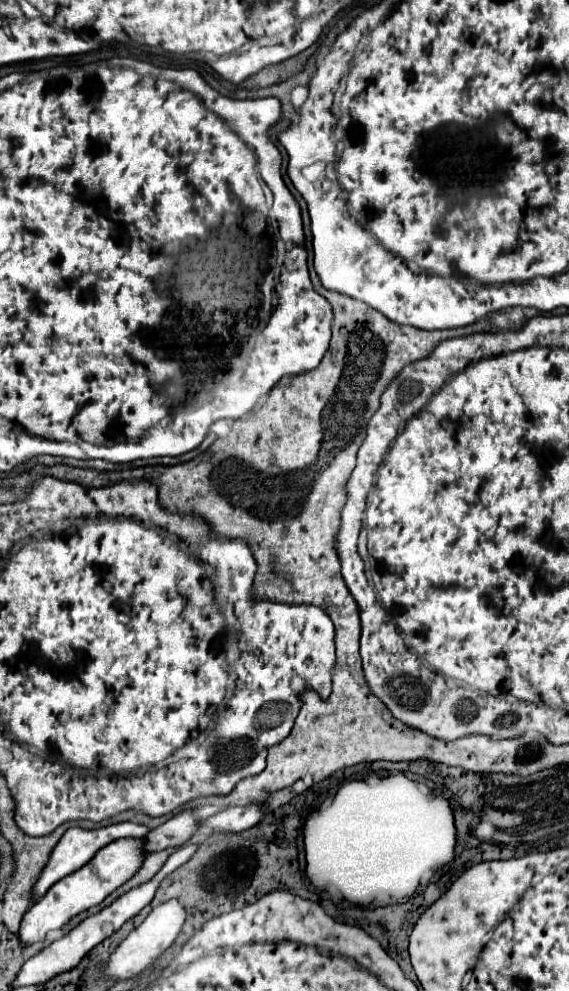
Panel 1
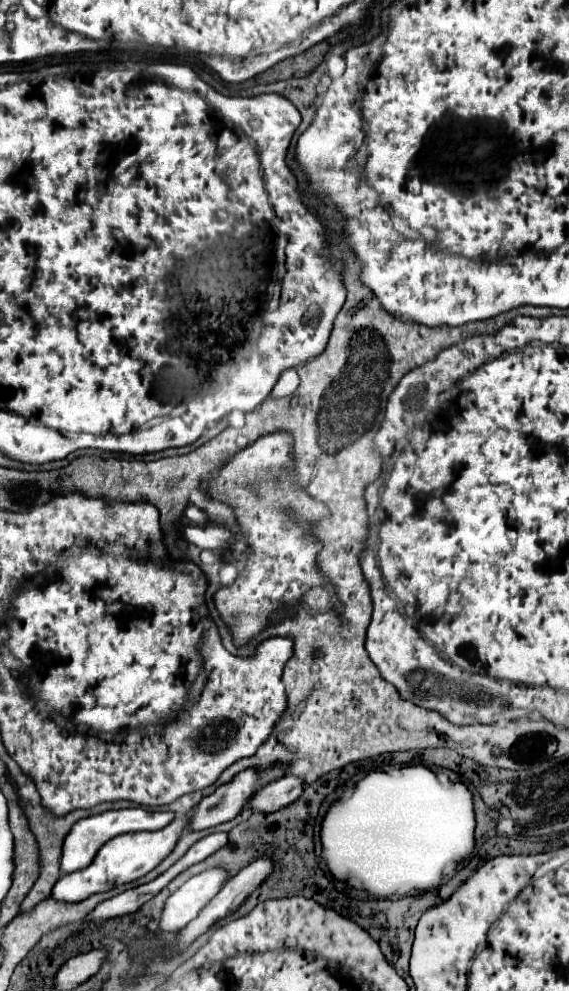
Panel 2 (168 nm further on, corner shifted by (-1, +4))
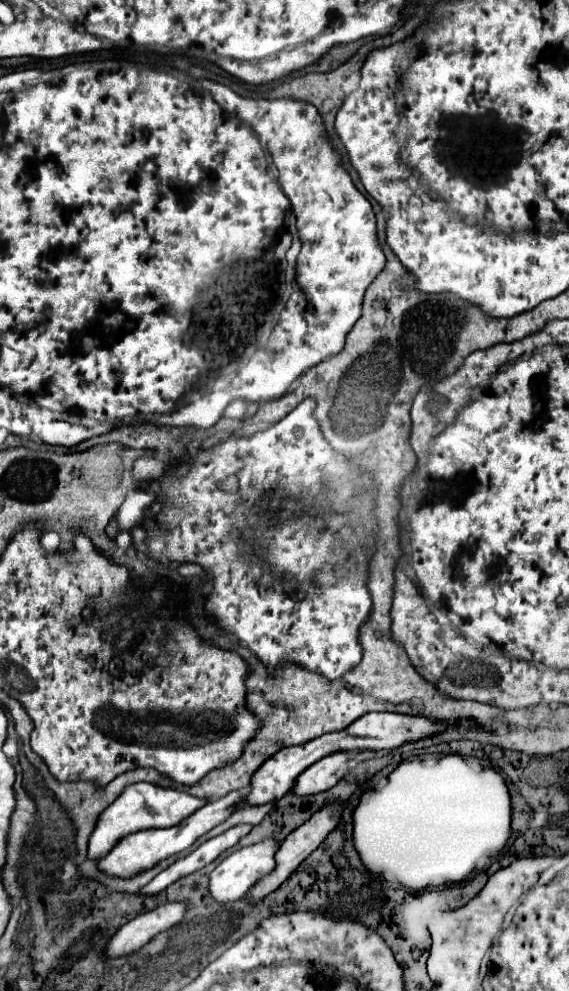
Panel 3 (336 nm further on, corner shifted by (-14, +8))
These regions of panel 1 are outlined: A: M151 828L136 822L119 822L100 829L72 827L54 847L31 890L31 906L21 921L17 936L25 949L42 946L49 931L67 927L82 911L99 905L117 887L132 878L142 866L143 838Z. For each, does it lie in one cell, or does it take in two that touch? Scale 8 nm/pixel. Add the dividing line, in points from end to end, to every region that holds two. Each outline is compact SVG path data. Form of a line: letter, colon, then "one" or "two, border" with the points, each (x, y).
A: two, border (142, 838), (121, 838), (105, 844), (84, 865), (57, 880), (31, 904)

